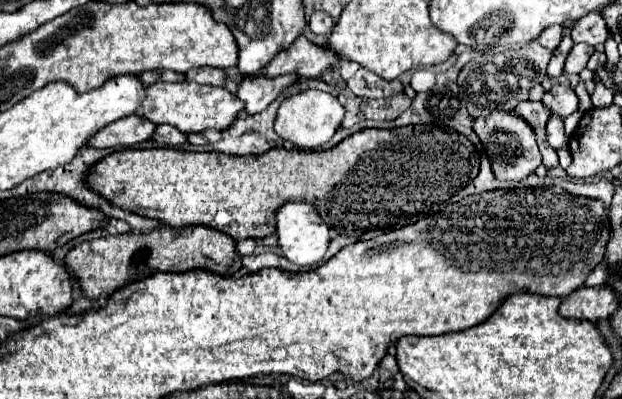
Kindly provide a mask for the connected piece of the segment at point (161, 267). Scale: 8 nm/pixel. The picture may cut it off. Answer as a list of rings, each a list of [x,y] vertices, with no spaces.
[[[207,226],[193,228],[153,228],[145,234],[117,234],[103,236],[91,242],[81,242],[65,256],[65,266],[71,268],[79,282],[81,294],[89,300],[109,298],[121,286],[127,286],[131,278],[145,278],[153,272],[187,272],[209,270],[221,276],[231,276],[241,268],[241,258],[235,252],[235,240],[223,232]]]

